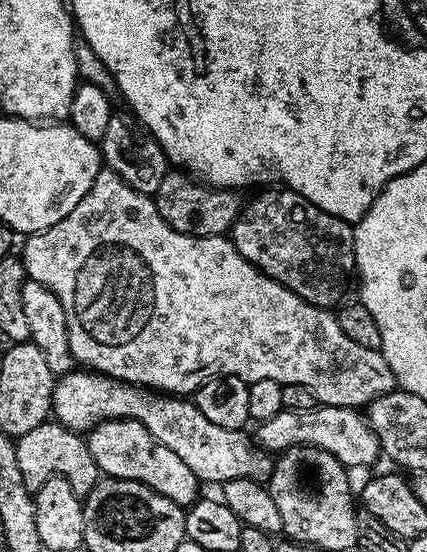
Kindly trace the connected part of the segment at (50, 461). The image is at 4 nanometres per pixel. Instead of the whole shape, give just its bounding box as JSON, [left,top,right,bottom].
[16,422,102,498]

